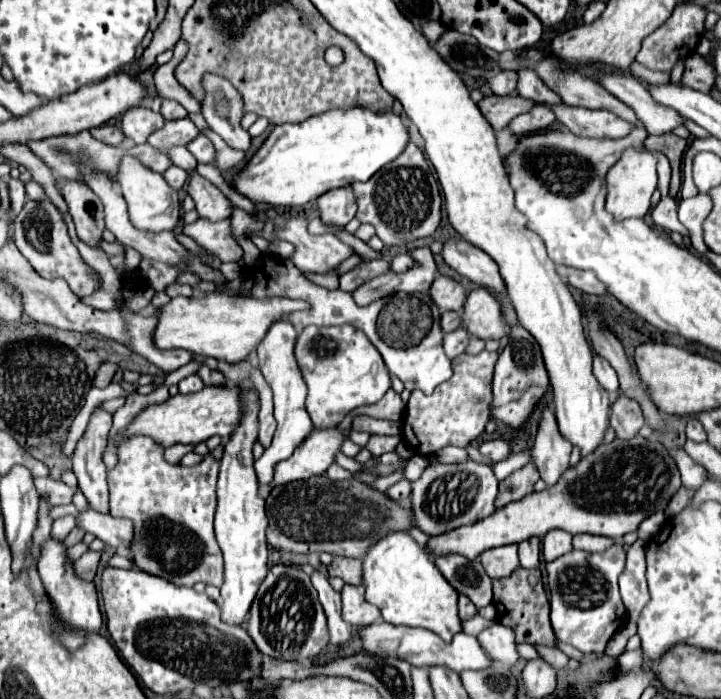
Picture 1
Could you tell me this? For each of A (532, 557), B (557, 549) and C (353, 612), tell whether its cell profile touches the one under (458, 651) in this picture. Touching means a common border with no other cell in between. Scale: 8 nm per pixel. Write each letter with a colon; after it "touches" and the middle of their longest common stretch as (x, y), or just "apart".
A: apart
B: apart
C: touches (369, 624)

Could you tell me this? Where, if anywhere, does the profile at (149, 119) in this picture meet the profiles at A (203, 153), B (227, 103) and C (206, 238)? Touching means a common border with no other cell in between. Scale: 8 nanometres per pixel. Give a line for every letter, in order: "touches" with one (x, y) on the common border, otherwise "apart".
A: apart
B: apart
C: apart

